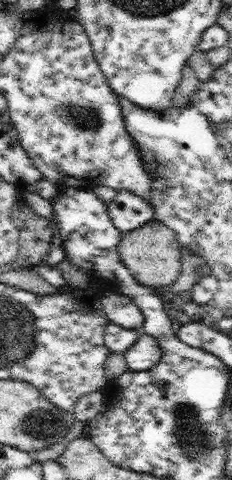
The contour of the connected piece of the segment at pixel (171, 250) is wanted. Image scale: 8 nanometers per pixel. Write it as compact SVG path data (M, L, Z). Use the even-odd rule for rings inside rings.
M156 219L127 233L122 232L118 251L132 278L151 288L172 285L180 276L182 247L176 234Z

